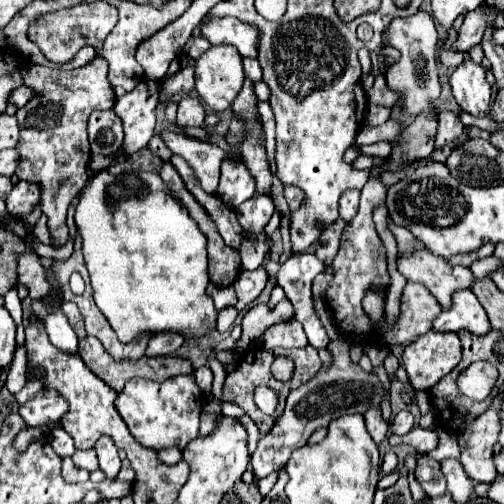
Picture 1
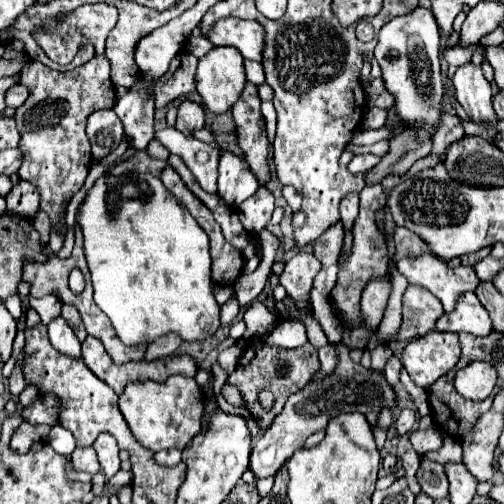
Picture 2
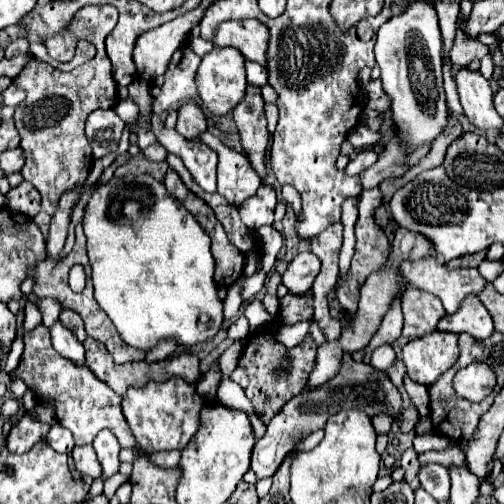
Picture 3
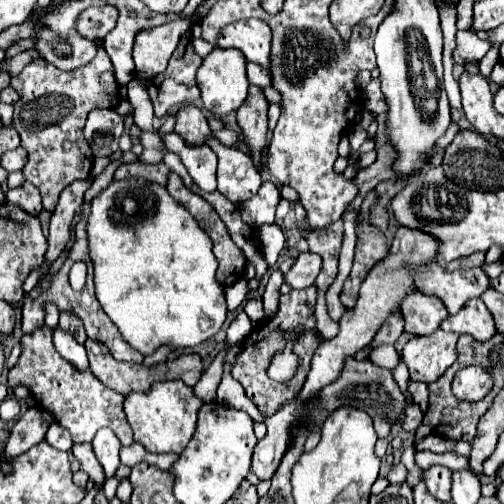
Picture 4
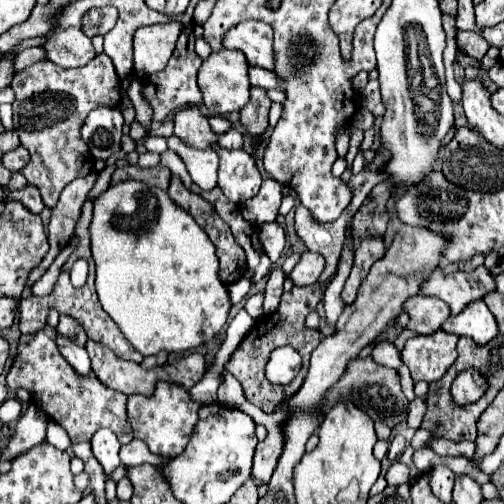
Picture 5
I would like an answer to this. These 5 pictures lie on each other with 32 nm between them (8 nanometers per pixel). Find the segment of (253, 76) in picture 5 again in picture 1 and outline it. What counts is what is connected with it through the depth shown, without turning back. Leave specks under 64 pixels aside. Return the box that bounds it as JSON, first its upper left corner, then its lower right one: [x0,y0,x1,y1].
[244,58,262,82]

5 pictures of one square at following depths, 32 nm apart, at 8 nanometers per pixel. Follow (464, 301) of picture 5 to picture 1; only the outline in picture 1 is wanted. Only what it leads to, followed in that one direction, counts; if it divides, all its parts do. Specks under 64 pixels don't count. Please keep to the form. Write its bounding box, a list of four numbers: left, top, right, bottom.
[398,250,476,308]

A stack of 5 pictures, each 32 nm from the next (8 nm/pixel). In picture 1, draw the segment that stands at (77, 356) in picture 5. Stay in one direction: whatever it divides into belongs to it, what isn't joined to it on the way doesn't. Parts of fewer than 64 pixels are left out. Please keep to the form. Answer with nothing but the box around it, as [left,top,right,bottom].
[44,308,78,354]

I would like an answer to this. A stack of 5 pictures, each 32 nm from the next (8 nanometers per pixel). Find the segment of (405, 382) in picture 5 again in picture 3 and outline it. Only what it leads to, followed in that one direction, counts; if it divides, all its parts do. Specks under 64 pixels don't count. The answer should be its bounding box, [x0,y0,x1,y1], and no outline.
[386,359,406,387]

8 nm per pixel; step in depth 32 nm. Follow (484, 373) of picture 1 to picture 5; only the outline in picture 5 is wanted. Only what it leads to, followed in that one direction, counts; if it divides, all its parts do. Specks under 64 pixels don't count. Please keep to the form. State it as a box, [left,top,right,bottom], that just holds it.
[451,370,486,406]

